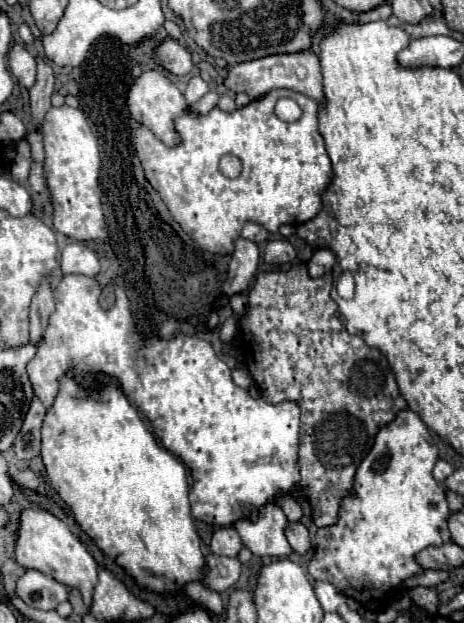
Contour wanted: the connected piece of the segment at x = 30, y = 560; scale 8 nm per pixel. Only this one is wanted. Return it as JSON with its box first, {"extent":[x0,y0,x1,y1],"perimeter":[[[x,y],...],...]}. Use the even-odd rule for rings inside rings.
{"extent":[16,508,98,606],"perimeter":[[[28,508],[20,516],[20,536],[16,542],[16,562],[24,568],[34,568],[44,572],[46,576],[52,576],[54,580],[78,588],[84,596],[84,604],[90,606],[92,602],[92,590],[98,582],[96,562],[92,554],[84,548],[84,544],[70,532],[70,528],[56,518],[54,514],[40,510],[40,508]]]}

